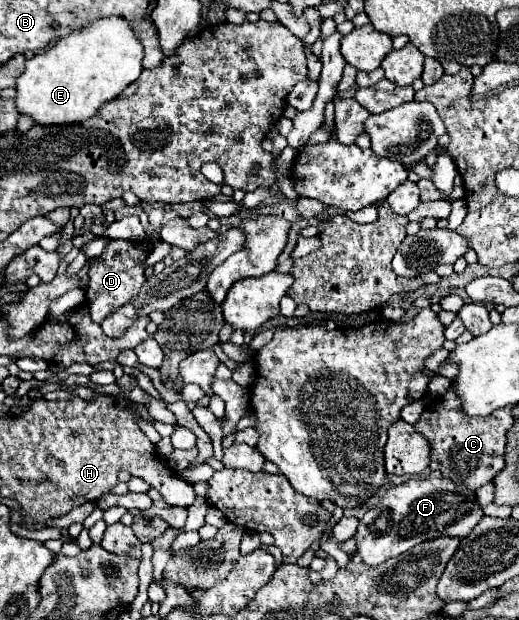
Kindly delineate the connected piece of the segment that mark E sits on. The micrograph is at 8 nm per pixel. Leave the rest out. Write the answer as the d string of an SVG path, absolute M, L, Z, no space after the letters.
M94 19L94 23L76 27L46 51L26 59L26 69L16 81L18 111L30 115L40 125L80 123L140 77L142 57L144 45L128 19Z

